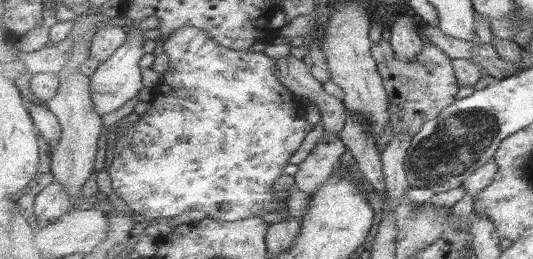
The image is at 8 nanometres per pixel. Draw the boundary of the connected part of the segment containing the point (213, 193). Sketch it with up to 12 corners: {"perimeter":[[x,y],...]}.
{"perimeter":[[169,35],[112,188],[239,221],[313,129],[277,59]]}

